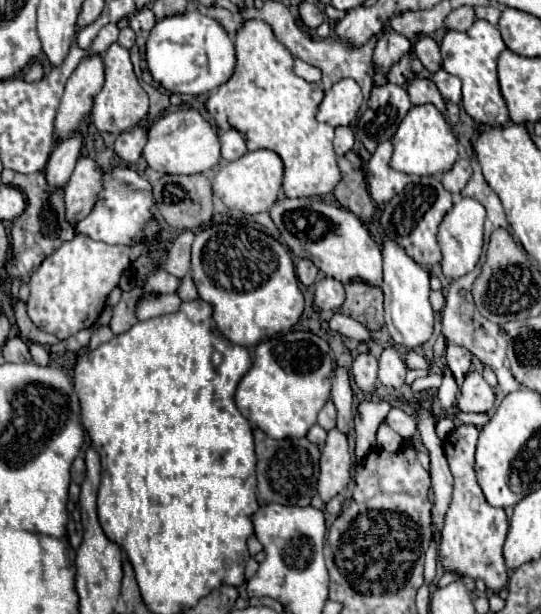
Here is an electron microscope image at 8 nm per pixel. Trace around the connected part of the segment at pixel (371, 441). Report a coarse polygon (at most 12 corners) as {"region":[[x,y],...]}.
{"region":[[366,399],[354,417],[356,459],[376,447],[376,431],[392,405]]}

